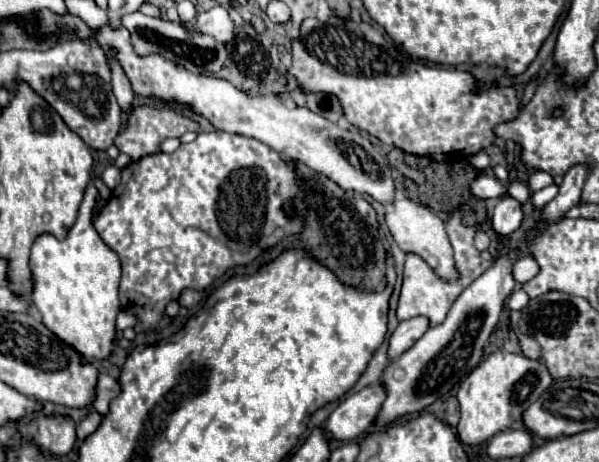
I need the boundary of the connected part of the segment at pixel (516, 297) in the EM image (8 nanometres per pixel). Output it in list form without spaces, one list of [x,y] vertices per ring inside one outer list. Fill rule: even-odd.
[[[515,289],[513,293],[511,293],[511,297],[509,297],[509,309],[511,311],[519,311],[519,309],[523,309],[525,305],[529,303],[529,297],[527,297],[527,293],[523,293],[523,289]]]

